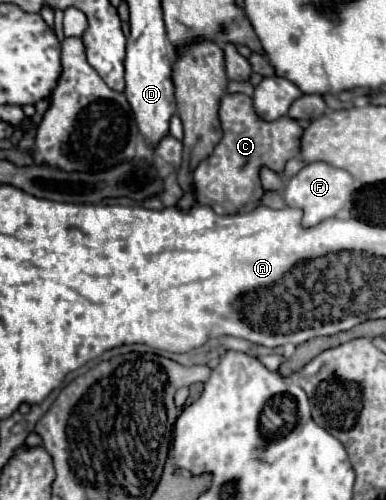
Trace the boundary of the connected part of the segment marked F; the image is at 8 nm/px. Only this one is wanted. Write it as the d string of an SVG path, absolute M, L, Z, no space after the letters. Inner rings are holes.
M311 162L303 166L285 186L285 202L287 206L293 208L303 208L303 226L315 226L331 216L335 216L353 196L355 190L355 180L349 172L335 168L327 162Z

